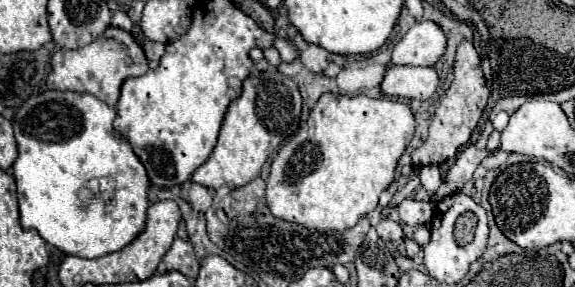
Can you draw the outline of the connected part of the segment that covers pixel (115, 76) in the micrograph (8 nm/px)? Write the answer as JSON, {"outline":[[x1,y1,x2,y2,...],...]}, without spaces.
{"outline":[[109,27,101,39,79,47,79,49,59,49,51,57,51,71,47,75,47,87,55,91,75,91,75,93,89,93,97,99,115,107,119,99,119,87,127,77,139,77,149,71,149,61,145,57,143,47,137,39,119,27]]}

